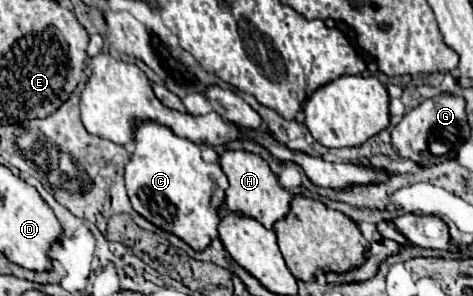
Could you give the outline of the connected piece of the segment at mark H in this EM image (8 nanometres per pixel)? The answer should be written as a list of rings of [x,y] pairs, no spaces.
[[[224,150],[220,154],[218,164],[220,164],[222,172],[228,178],[226,206],[230,210],[238,210],[238,212],[242,212],[242,214],[246,214],[250,218],[256,218],[268,230],[272,228],[272,224],[276,220],[286,216],[286,212],[290,208],[292,194],[286,188],[280,186],[278,178],[274,176],[274,172],[266,164],[266,160],[262,160],[262,156],[258,156],[254,152],[246,152],[246,150]]]

